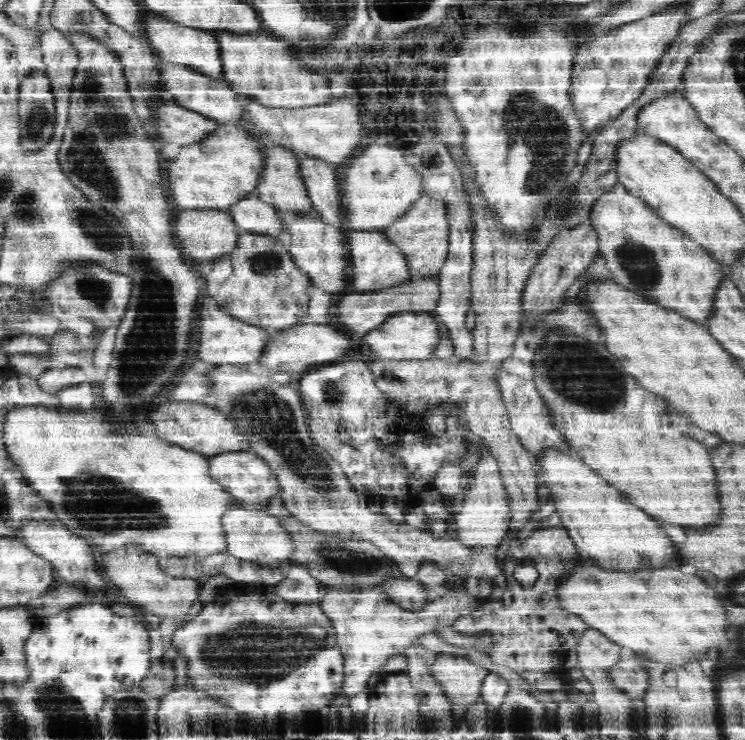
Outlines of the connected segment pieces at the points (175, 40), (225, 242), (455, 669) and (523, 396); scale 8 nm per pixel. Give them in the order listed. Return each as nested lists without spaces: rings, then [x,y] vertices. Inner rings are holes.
[[[154,18],[148,20],[148,34],[154,44],[154,48],[160,52],[163,61],[170,60],[173,63],[185,64],[190,68],[196,68],[202,74],[212,77],[222,77],[224,73],[223,46],[220,43],[219,33],[204,29],[196,30],[190,26],[174,24],[168,18]]]
[[[226,209],[183,210],[177,219],[177,238],[181,239],[184,253],[196,258],[212,258],[231,253],[240,245],[241,231],[235,217]]]
[[[442,653],[442,656],[438,658],[438,662],[436,662],[436,666],[432,668],[432,671],[434,671],[434,675],[438,675],[438,679],[442,681],[442,684],[447,689],[449,696],[453,698],[453,702],[457,704],[455,707],[456,718],[462,718],[464,709],[467,709],[472,702],[478,702],[481,700],[480,683],[488,672],[486,668],[478,667],[460,656]]]
[[[510,357],[504,364],[504,370],[499,374],[500,389],[507,406],[508,418],[511,429],[519,438],[522,446],[535,456],[536,462],[544,462],[548,452],[566,453],[572,450],[566,431],[556,425],[555,415],[552,414],[551,406],[547,398],[540,390],[539,382],[536,381],[536,363],[526,362],[522,358]]]

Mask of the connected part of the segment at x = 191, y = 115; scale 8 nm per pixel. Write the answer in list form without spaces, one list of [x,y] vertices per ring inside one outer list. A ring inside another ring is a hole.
[[[180,104],[162,106],[160,110],[160,134],[166,142],[174,142],[180,146],[200,144],[204,138],[222,126],[215,118],[206,117],[200,112],[188,110]]]

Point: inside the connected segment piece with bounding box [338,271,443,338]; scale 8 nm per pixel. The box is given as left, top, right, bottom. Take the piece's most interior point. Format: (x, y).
(362, 311)

